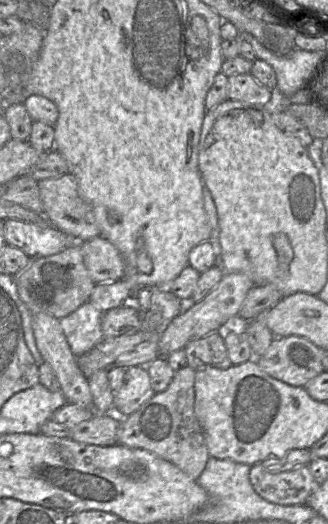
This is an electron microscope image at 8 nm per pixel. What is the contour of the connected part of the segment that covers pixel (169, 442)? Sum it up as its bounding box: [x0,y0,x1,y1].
[117,366,210,481]

